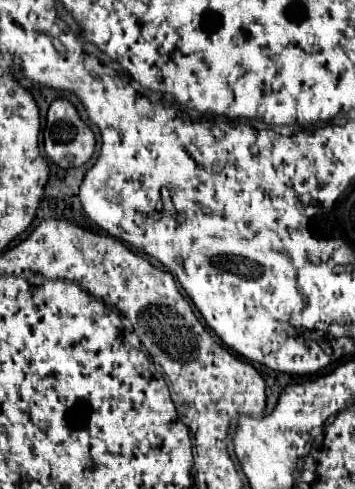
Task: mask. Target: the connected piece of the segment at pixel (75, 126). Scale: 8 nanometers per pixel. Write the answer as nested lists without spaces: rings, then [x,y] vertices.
[[[58,97],[50,103],[50,109],[48,109],[48,119],[46,119],[46,129],[44,129],[44,149],[46,149],[46,157],[68,169],[68,167],[80,167],[84,165],[92,153],[94,153],[94,147],[96,147],[96,137],[92,133],[92,129],[88,127],[88,123],[80,117],[80,113],[76,111],[76,107],[64,99],[64,97]]]

